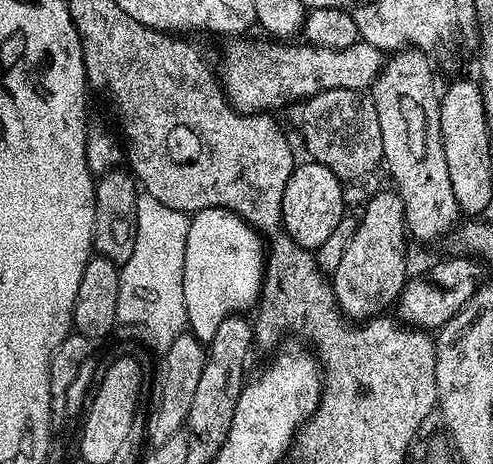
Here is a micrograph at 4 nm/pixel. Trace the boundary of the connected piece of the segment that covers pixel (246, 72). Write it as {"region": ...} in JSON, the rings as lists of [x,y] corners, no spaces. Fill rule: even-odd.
{"region":[[[308,42],[293,44],[290,48],[280,48],[280,43],[273,43],[269,48],[233,48],[229,57],[225,60],[225,76],[223,72],[223,87],[225,96],[230,104],[242,114],[261,114],[266,110],[273,110],[280,100],[297,100],[304,102],[316,92],[323,90],[335,90],[336,88],[355,88],[365,90],[372,85],[385,67],[387,60],[381,49],[364,42],[358,42],[347,46],[343,50],[331,50],[330,48],[316,48]]]}

